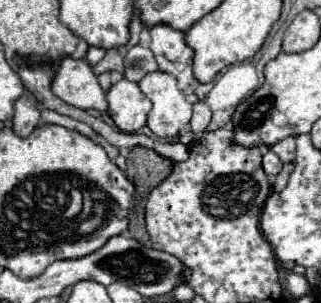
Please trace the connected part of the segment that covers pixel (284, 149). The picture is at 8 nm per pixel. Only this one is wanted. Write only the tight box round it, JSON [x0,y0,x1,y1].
[270,136,296,162]

